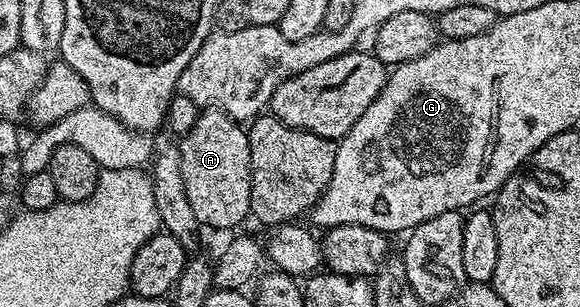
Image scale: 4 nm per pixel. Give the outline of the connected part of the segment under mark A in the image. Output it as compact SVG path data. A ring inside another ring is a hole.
M217 109L203 110L196 125L192 125L192 129L181 136L177 149L184 190L203 228L234 227L244 222L246 215L248 219L252 198L250 137L247 128L239 120Z

